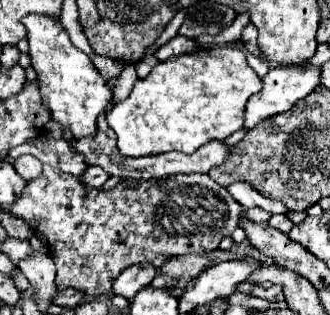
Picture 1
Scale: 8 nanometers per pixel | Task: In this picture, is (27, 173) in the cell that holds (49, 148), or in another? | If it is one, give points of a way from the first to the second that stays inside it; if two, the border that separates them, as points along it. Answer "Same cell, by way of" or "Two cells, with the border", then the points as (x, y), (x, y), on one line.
Two cells, with the border (12, 162), (21, 155), (29, 154), (33, 155), (33, 157), (36, 157), (39, 161), (41, 161), (42, 164)

